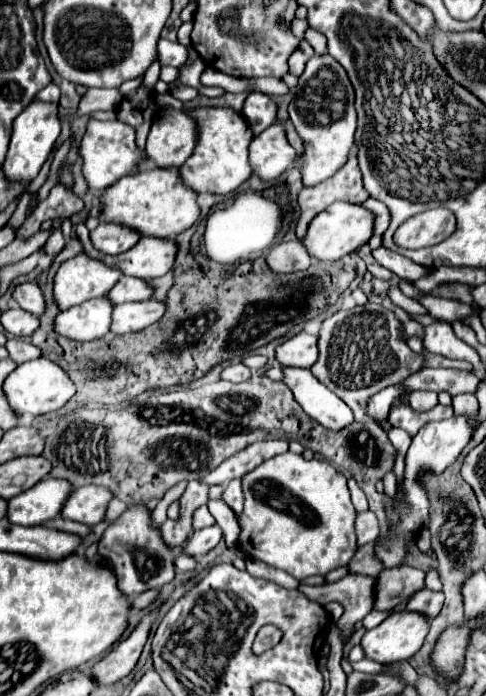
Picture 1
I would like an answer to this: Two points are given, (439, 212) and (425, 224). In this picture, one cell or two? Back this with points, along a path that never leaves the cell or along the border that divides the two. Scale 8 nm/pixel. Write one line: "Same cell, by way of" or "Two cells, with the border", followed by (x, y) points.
Same cell, by way of (432, 219)

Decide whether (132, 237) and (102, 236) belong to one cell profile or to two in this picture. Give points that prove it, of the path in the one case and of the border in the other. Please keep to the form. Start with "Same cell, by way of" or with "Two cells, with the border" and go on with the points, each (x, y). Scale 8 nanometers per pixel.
Same cell, by way of (103, 234)

